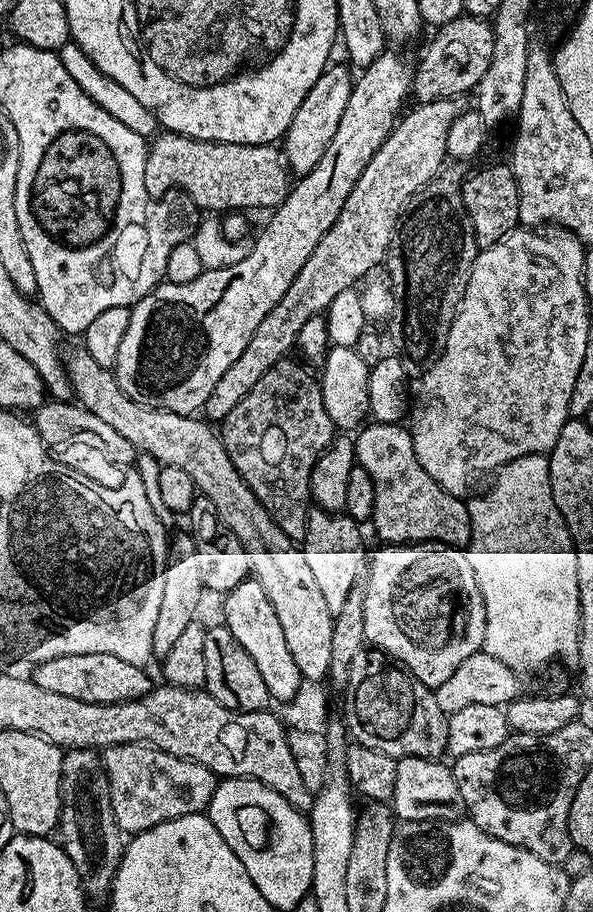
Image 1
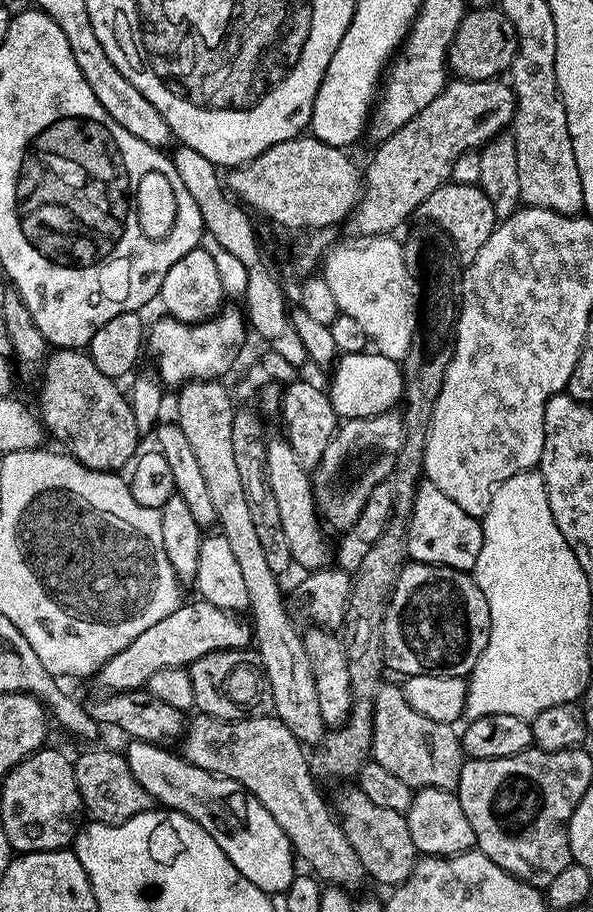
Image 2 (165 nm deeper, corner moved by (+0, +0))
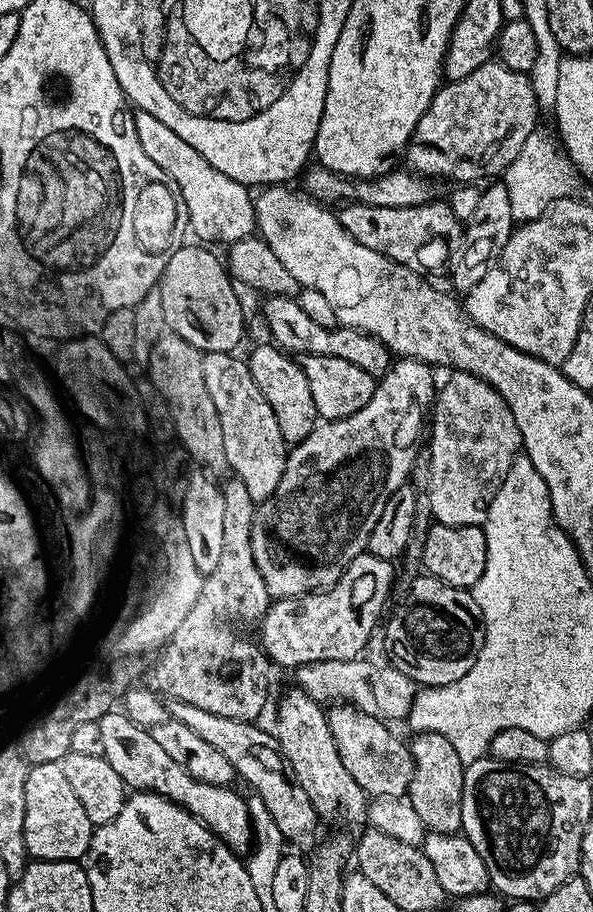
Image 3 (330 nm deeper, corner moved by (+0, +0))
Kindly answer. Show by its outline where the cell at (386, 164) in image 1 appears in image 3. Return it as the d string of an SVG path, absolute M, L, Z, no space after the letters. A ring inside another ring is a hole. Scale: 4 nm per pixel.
M499 62L483 64L482 66L478 66L478 70L474 70L474 74L470 74L461 80L449 80L436 91L434 98L430 102L430 106L426 110L426 114L418 122L416 133L412 135L412 143L406 149L406 164L407 160L409 164L407 164L407 167L417 176L423 176L425 178L441 176L444 180L456 180L454 182L484 182L489 178L499 177L510 166L510 162L514 162L514 158L518 158L518 153L522 150L522 146L526 146L526 138L530 138L530 134L537 131L538 124L536 124L536 116L538 117L536 95L532 89L532 83L528 81L525 73L510 70L507 66Z

